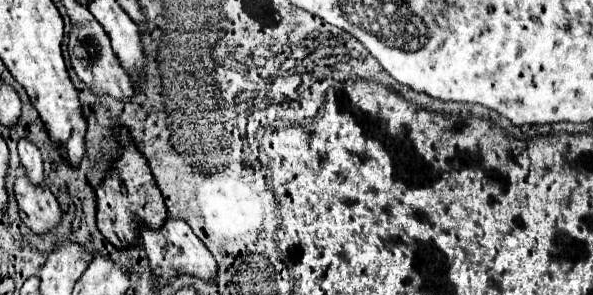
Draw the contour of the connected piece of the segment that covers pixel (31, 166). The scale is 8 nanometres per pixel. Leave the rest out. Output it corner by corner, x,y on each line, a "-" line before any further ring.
21,138
17,146
19,146
19,158
25,168
25,174
29,176
31,182
41,184
43,182
43,158
41,158
39,148
27,138

